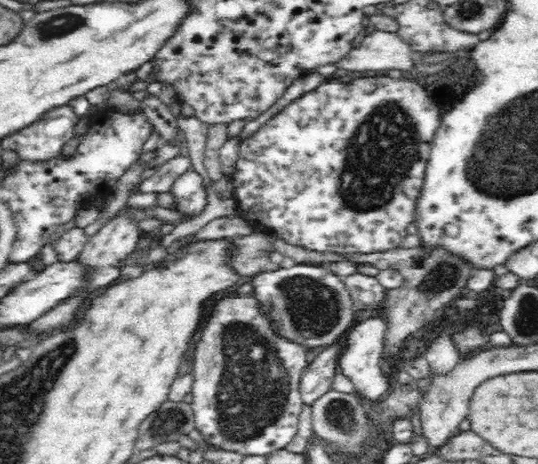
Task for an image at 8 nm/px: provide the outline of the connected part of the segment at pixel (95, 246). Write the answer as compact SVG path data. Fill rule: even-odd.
M126 208L117 217L111 218L96 234L95 239L90 239L78 257L80 261L94 267L93 289L117 282L120 275L119 268L117 268L119 261L123 257L127 257L127 254L136 246L144 233L144 231L141 231L141 225L139 225L139 221L142 219L137 219L137 213L133 209Z

